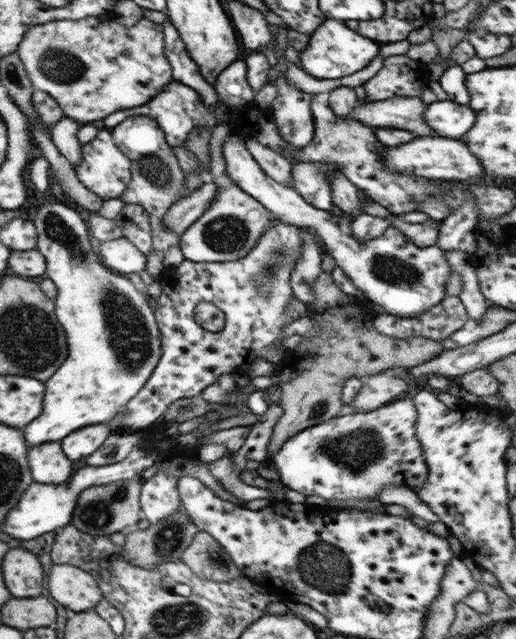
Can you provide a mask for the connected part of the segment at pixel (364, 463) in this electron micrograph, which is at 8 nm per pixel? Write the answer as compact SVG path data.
M411 396L401 397L383 407L375 408L374 411L343 415L312 425L289 438L277 453L267 457L263 464L275 463L276 473L287 489L294 489L306 496L320 495L327 500L378 500L382 489L391 484L416 491L416 487L423 485L427 479L428 467L423 459L419 440L416 438L415 423L417 423L417 410Z

